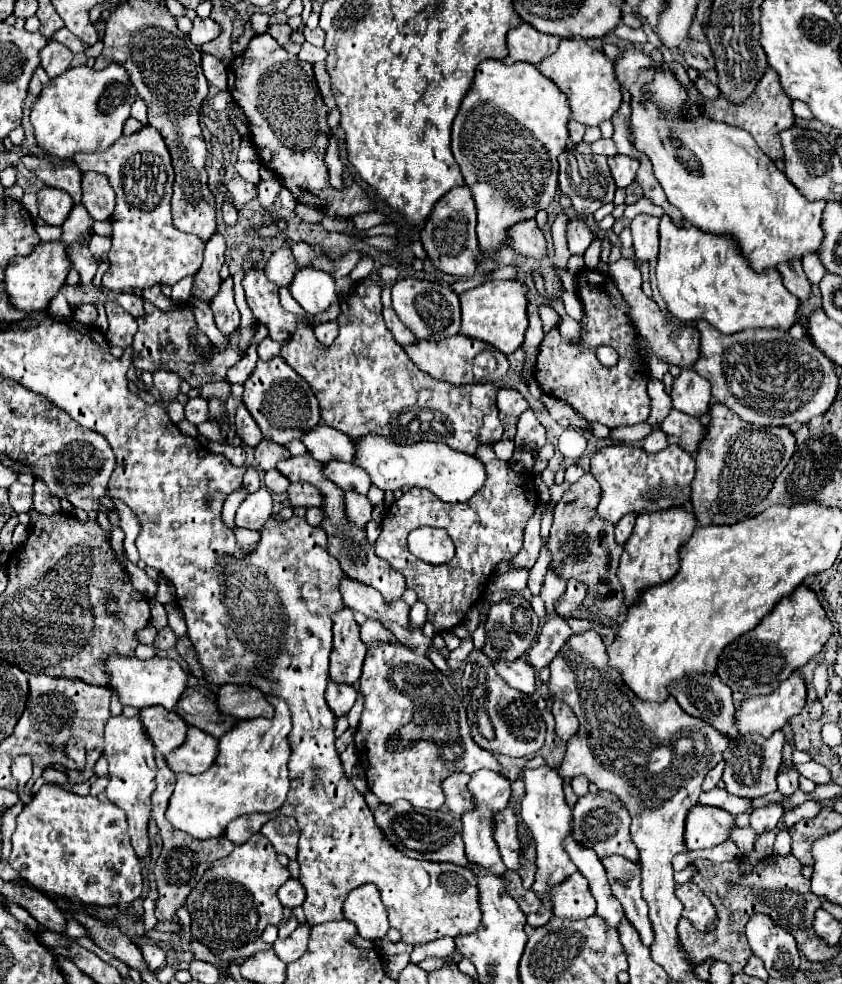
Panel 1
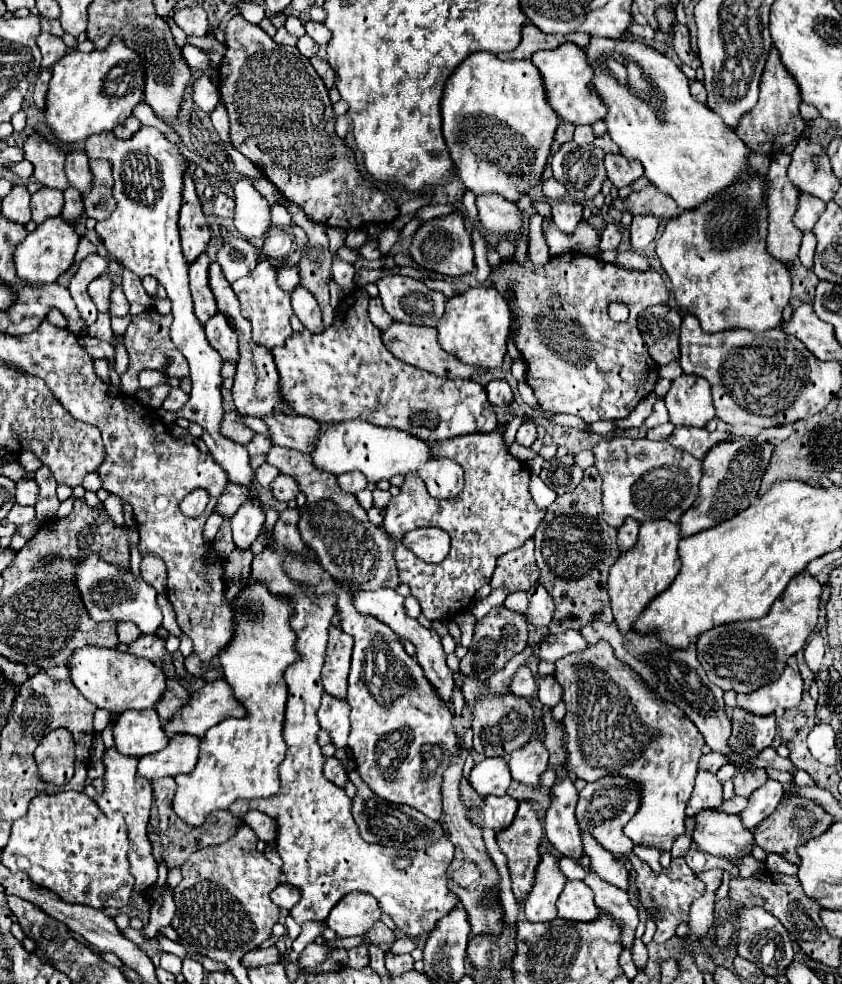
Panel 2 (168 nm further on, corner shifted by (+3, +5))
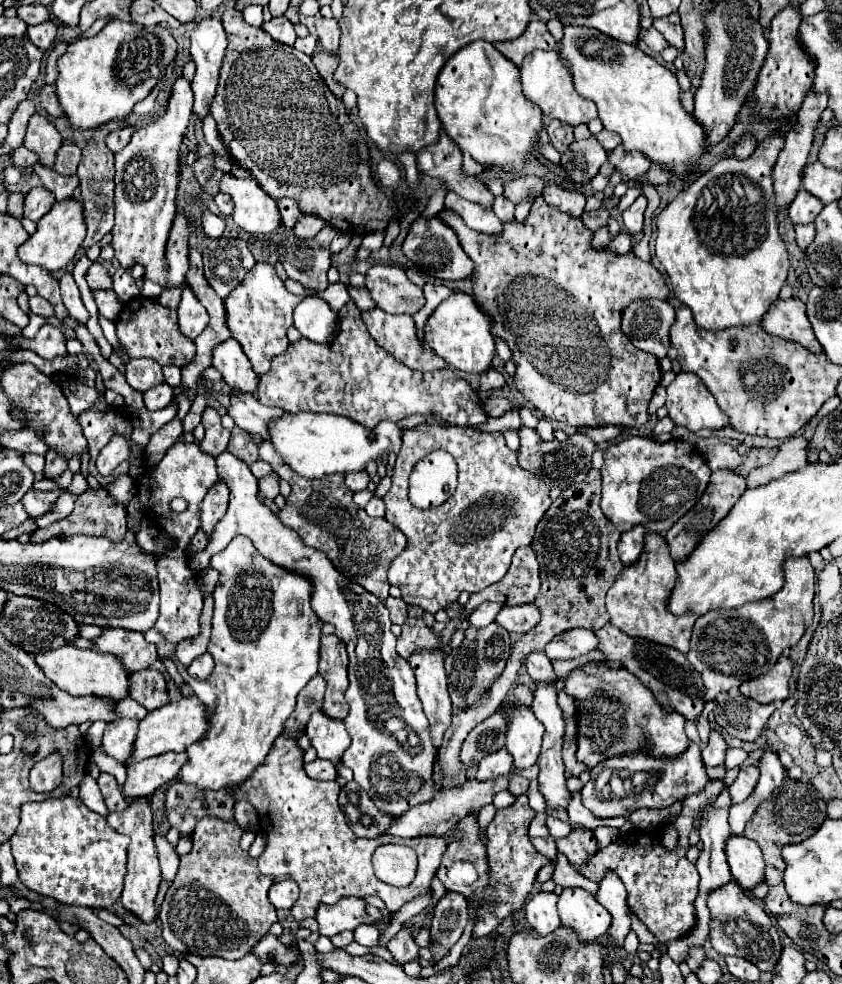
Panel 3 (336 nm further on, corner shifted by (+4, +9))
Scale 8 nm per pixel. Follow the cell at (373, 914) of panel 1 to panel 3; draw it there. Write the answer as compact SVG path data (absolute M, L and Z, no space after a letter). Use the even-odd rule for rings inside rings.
M350 896L342 898L336 904L320 906L316 912L318 932L332 938L344 930L354 930L358 924L372 924L374 920L366 914L366 902L362 898Z

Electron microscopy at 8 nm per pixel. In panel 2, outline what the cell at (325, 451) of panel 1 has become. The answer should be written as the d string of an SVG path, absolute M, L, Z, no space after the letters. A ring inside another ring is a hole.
M271 414L265 418L265 424L269 426L269 432L273 434L273 442L277 446L285 446L291 450L299 450L303 454L313 452L317 438L321 434L319 422L313 422L313 418L305 418L299 414Z

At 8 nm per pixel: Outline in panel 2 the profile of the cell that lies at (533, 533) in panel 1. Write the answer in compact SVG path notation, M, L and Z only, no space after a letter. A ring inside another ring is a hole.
M529 538L521 548L507 552L503 560L497 560L495 574L491 578L491 586L507 586L511 592L517 590L529 590L539 578L535 552L533 552L533 540Z

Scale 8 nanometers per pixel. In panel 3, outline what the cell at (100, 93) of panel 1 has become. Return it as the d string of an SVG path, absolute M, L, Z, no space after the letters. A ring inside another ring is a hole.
M110 20L96 36L92 38L78 38L68 44L68 50L58 58L60 76L56 80L56 94L58 100L74 128L98 128L110 120L124 118L132 112L134 104L144 100L152 88L164 78L168 64L176 56L176 40L172 38L170 30L162 28L160 24L142 26L136 22L124 20Z

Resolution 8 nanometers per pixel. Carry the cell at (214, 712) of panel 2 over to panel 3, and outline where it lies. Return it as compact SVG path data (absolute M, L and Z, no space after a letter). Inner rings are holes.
M196 696L182 698L180 702L166 704L158 710L152 710L140 722L132 754L124 762L124 766L132 764L132 762L140 762L140 760L150 758L150 756L160 756L160 754L166 754L166 752L184 752L186 746L200 740L206 730L208 730L208 720L204 718L204 708L200 706L200 700Z

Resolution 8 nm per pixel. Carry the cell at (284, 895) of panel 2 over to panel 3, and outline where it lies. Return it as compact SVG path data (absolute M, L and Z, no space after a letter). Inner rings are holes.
M286 880L286 882L276 882L272 888L270 888L270 902L276 906L276 908L292 908L294 902L298 898L298 886L294 880Z

